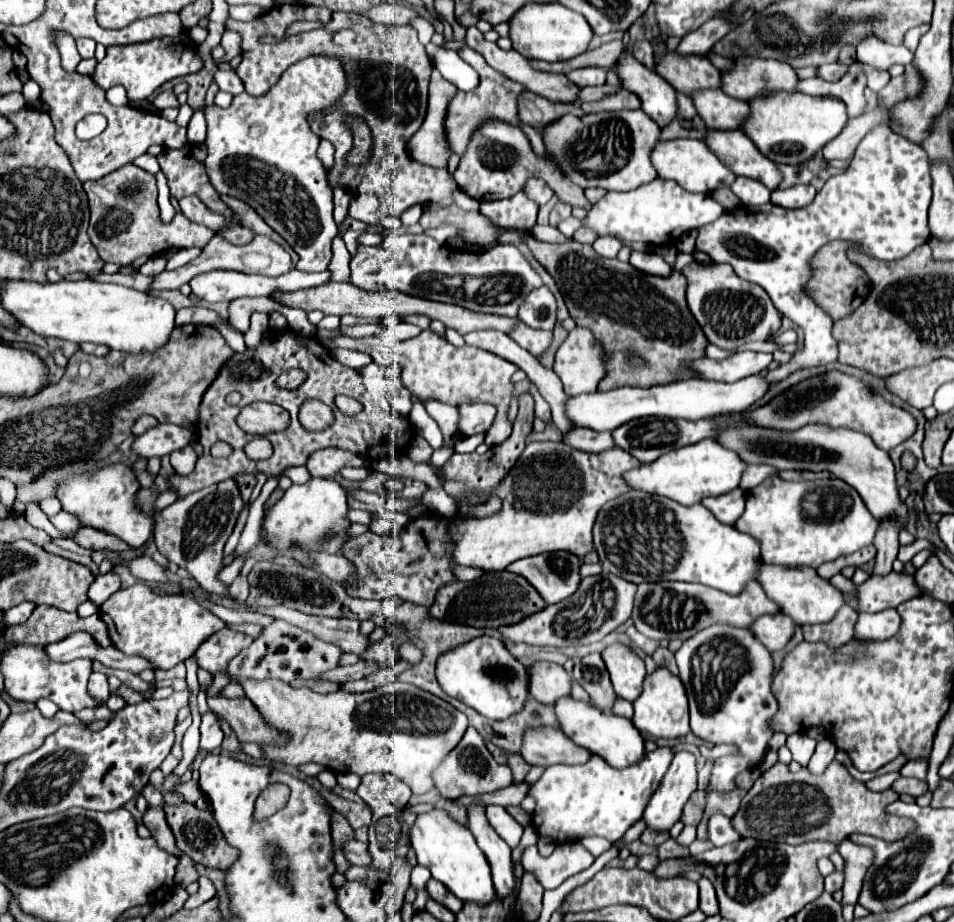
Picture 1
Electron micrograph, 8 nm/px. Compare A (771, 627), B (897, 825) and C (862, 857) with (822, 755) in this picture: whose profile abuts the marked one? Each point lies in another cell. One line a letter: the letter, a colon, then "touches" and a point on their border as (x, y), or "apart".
A: apart
B: touches (818, 774)
C: apart

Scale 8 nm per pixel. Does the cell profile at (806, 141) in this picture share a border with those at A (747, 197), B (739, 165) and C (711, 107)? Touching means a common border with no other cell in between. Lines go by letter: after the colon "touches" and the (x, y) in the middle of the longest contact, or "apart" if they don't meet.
A: apart
B: touches (756, 147)
C: touches (747, 115)

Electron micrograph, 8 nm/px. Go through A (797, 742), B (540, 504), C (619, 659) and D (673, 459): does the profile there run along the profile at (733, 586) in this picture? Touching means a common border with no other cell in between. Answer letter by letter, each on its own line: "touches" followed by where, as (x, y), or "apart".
A: apart
B: touches (596, 516)
C: apart
D: touches (665, 496)

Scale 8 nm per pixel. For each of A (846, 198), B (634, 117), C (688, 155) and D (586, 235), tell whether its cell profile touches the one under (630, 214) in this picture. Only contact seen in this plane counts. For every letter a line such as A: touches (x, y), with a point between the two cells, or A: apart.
A: touches (714, 221)
B: touches (633, 188)
C: touches (681, 186)
D: touches (586, 226)

